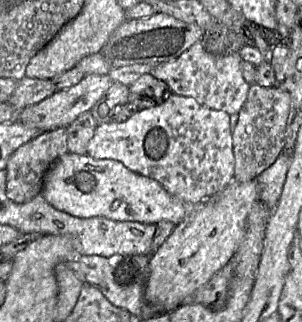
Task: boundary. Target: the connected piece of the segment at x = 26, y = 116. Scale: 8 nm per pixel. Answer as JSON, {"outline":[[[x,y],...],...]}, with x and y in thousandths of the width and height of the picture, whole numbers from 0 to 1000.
{"outline":[[[358,230],[285,233],[258,261],[225,276],[185,283],[175,295],[136,317],[76,335],[63,354],[60,376],[93,394],[123,398],[136,410],[219,398],[262,357],[301,345],[305,332],[338,304],[374,258],[374,248]]]}

